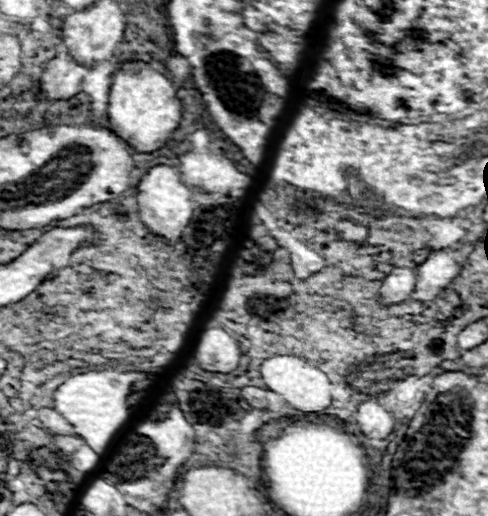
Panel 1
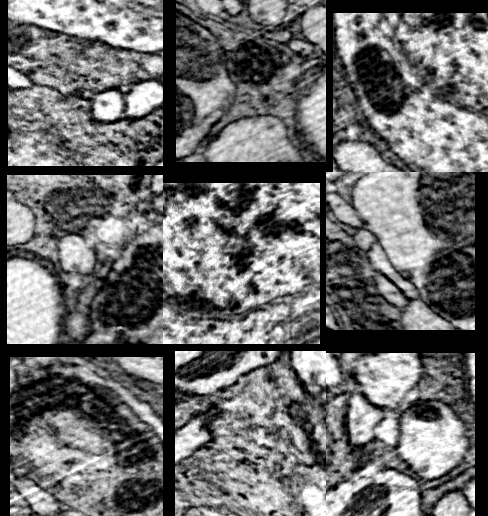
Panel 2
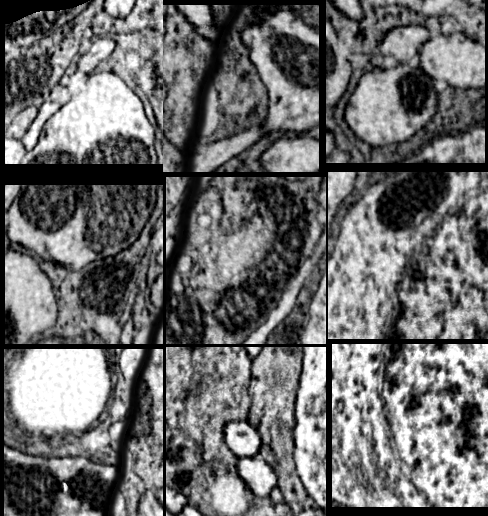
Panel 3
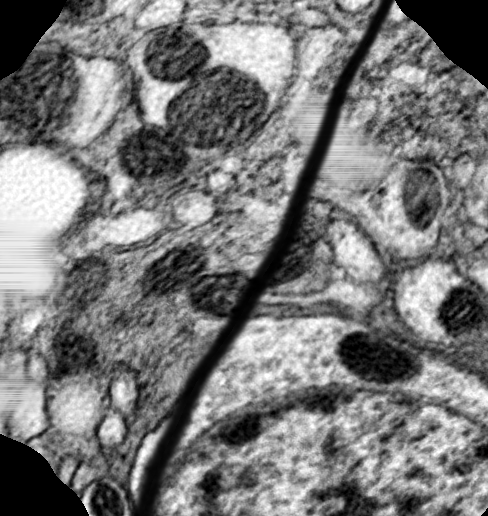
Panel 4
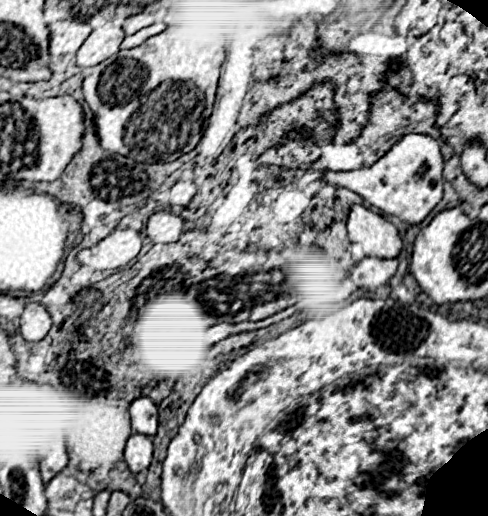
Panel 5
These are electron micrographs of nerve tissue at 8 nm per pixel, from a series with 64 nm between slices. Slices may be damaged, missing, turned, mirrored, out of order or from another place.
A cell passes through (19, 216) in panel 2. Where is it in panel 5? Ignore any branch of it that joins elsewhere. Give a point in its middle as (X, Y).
(120, 247)

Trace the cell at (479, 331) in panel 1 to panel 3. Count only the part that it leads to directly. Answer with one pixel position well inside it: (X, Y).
(173, 501)

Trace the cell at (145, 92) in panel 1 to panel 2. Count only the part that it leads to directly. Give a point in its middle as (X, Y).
(432, 437)

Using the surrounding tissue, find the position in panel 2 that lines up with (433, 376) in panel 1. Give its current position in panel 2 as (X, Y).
(131, 217)

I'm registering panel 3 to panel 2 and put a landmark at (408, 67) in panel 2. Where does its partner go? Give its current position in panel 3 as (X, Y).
(432, 227)

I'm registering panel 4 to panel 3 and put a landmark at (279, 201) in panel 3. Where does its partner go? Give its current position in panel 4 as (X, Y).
(301, 242)

